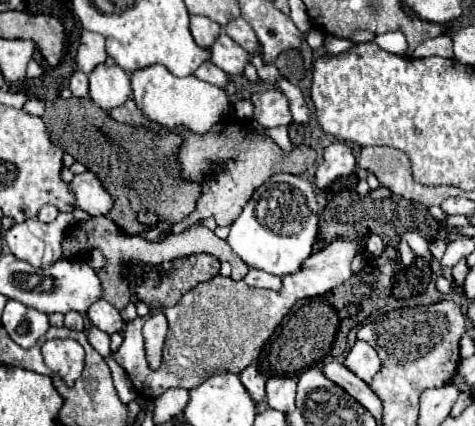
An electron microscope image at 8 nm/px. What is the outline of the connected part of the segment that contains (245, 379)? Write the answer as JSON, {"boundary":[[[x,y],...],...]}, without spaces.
{"boundary":[[[257,364],[247,366],[247,368],[239,374],[239,378],[241,378],[243,386],[249,390],[249,394],[253,396],[253,400],[255,400],[257,404],[261,404],[263,398],[265,398],[265,374],[259,372]]]}

